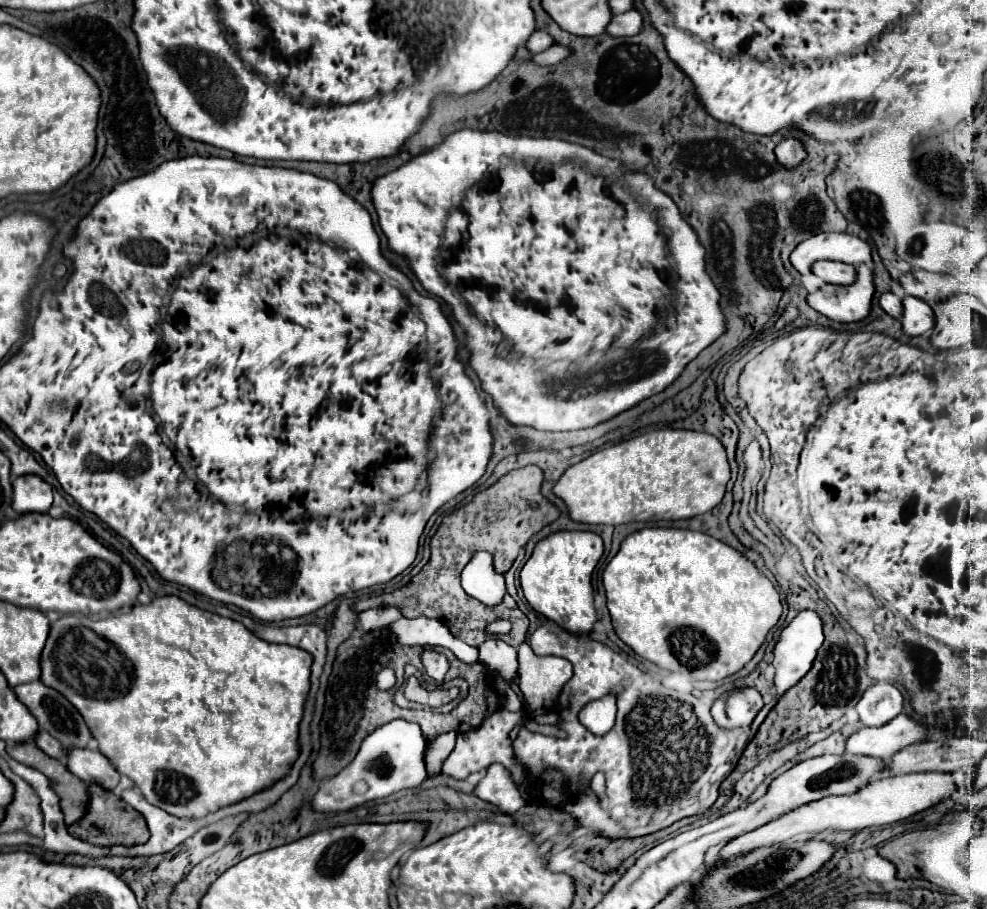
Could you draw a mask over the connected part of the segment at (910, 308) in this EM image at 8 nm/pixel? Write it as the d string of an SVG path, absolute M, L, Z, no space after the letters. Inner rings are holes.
M907 296L903 298L903 320L901 322L903 322L903 332L907 336L921 336L933 328L935 318L927 302Z

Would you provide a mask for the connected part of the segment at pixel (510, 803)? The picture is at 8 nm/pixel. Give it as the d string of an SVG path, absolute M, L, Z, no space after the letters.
M491 764L487 768L487 774L477 786L477 796L495 804L505 814L515 814L525 804L511 772L503 764Z

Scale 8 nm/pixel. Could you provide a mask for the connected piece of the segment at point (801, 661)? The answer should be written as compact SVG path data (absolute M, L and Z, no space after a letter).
M811 610L799 612L789 622L789 626L779 634L779 640L777 640L775 648L773 648L775 694L777 694L777 698L783 696L785 690L789 690L793 684L797 684L811 670L811 664L813 664L815 654L817 654L821 644L823 644L823 624L821 624L821 618Z

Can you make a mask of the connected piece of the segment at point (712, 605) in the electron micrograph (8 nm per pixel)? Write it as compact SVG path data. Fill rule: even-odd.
M645 528L627 536L603 572L603 586L615 634L659 668L689 674L695 680L721 680L741 670L783 612L779 592L753 562L731 546L693 530Z

